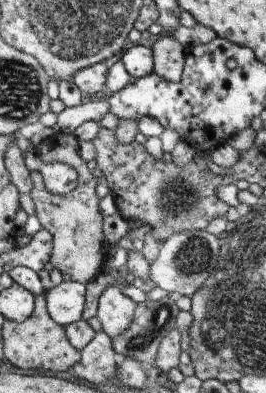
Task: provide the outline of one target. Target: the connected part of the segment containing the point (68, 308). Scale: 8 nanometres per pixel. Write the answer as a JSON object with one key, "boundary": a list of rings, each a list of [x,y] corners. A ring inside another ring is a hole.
{"boundary":[[[62,281],[44,295],[46,311],[54,323],[64,328],[81,320],[85,301],[84,283]]]}

